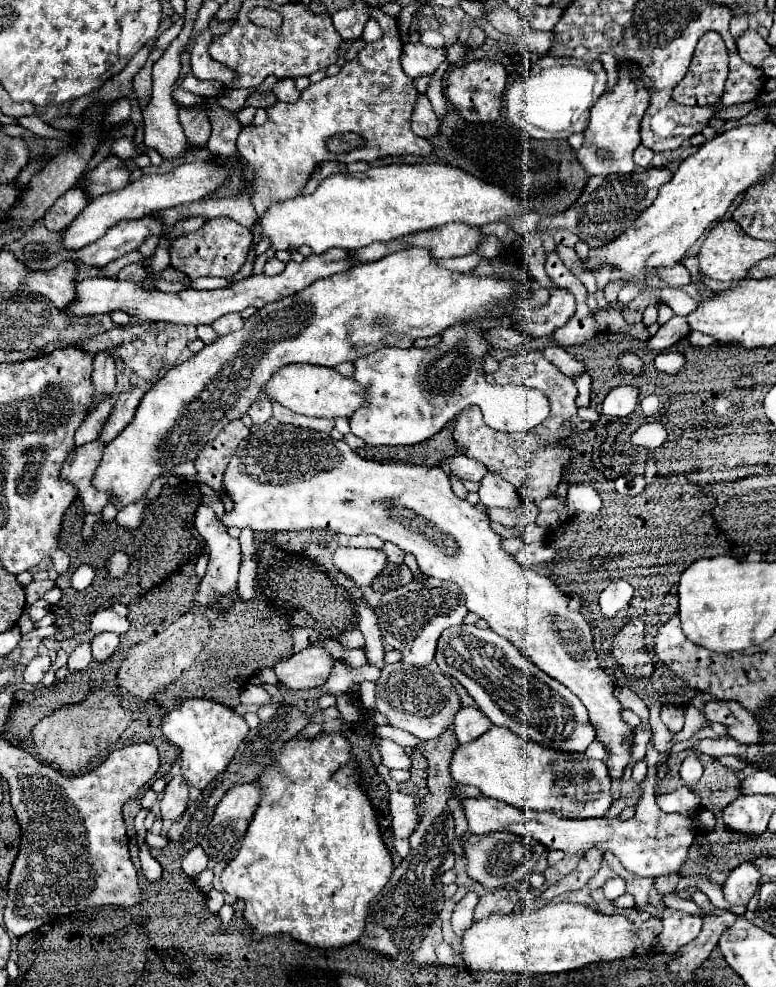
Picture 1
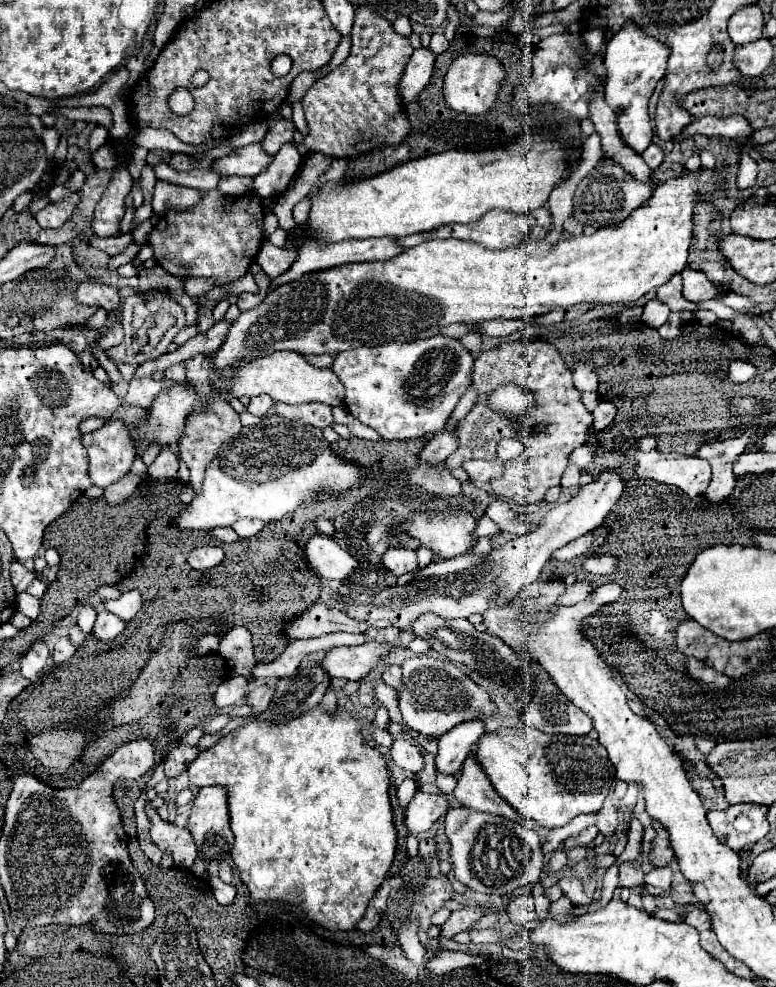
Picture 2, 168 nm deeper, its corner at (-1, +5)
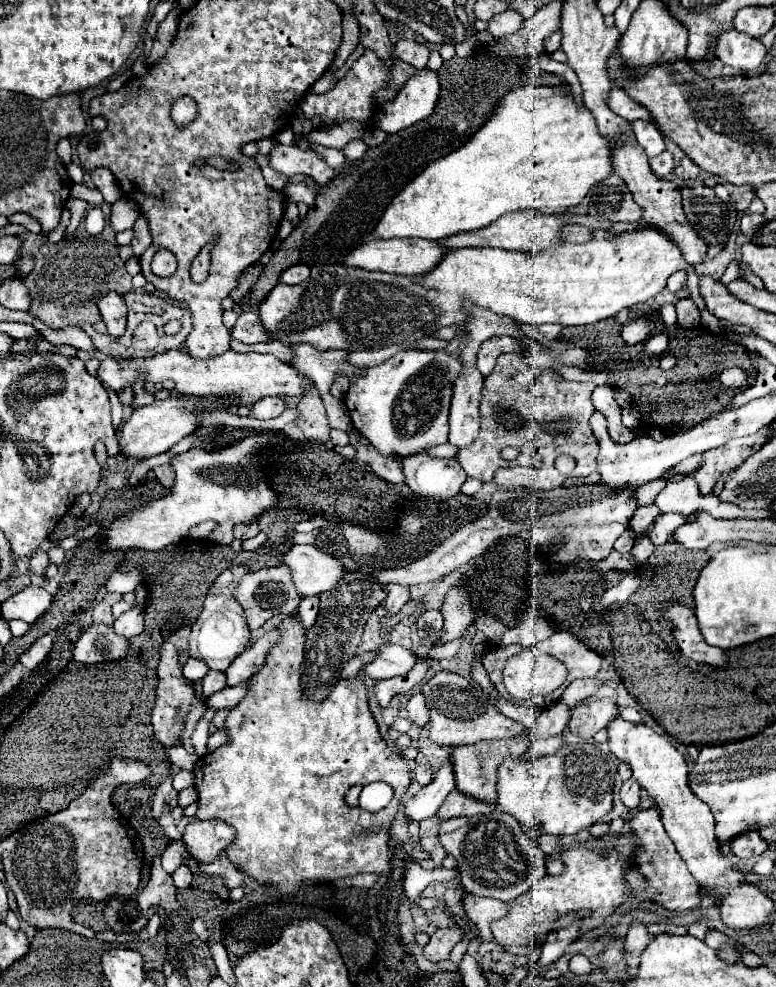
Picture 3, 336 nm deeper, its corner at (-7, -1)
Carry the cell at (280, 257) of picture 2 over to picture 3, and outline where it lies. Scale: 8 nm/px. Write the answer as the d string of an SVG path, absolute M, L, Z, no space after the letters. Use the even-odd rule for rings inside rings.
M292 265L292 267L288 267L288 269L282 273L280 281L282 281L282 283L288 283L288 285L298 285L298 283L306 281L308 275L310 275L308 265Z

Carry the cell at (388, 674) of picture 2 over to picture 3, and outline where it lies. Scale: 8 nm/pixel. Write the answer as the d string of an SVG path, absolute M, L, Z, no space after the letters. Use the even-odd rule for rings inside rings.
M422 693L414 694L408 701L406 709L411 721L417 724L420 728L425 728L427 726L429 709Z

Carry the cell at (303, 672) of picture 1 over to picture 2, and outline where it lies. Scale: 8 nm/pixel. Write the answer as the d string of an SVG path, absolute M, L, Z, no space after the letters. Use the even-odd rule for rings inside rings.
M364 643L358 647L332 647L320 661L324 673L332 679L360 679L374 669L382 655L390 651L388 645Z

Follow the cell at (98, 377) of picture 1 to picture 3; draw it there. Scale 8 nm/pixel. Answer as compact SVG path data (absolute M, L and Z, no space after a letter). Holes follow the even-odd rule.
M108 293L98 301L102 321L112 337L122 337L126 331L126 303L118 293Z

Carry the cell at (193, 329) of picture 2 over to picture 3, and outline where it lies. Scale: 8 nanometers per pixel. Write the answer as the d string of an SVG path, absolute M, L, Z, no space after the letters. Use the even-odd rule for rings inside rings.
M180 349L164 351L160 355L148 359L104 359L98 367L96 377L104 383L104 387L120 393L126 387L132 387L136 377L142 377L146 383L162 383L172 381L176 391L182 395L216 395L216 397L236 397L246 405L256 403L268 395L280 397L300 397L312 387L312 381L304 375L298 375L292 365L282 363L274 355L262 353L236 353L232 349L224 351L224 355L216 355L216 359L192 359L188 353Z

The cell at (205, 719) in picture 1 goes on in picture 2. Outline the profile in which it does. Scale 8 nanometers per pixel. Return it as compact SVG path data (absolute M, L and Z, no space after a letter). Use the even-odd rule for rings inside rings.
M260 686L254 688L247 697L247 704L253 708L251 720L248 724L238 727L236 731L224 735L214 747L204 749L198 753L198 757L188 765L188 777L190 783L196 787L206 787L206 785L222 785L228 789L228 801L230 801L230 825L232 833L236 837L234 849L232 849L232 861L236 867L236 873L240 881L248 887L250 899L256 901L280 901L280 903L290 903L300 907L306 917L314 923L318 923L324 929L330 931L350 931L356 927L356 923L364 917L368 901L374 897L376 889L386 877L386 871L390 869L394 861L394 843L396 843L396 829L392 823L392 809L388 801L388 785L390 785L390 775L386 767L386 759L372 747L364 743L364 737L360 737L360 723L350 717L346 711L338 711L336 715L324 713L320 707L308 711L304 717L292 719L286 725L272 725L267 721L258 721L256 715L264 712L271 703L276 687Z

